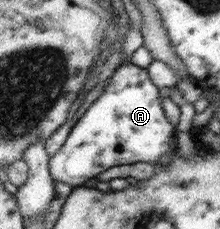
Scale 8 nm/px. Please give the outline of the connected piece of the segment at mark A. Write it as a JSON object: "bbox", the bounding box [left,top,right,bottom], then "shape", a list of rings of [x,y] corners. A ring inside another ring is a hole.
{"bbox":[49,63,177,188],"shape":[[[132,63],[117,67],[108,86],[76,121],[60,150],[49,158],[53,181],[75,188],[116,165],[144,161],[154,166],[169,161],[177,153],[176,128],[166,118],[158,93],[146,68]]]}

